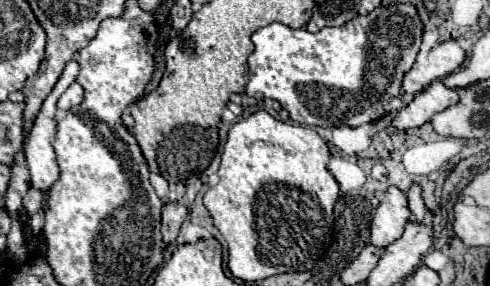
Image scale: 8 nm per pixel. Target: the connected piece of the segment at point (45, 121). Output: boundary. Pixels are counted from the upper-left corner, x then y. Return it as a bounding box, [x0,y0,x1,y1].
[24,61,80,191]

